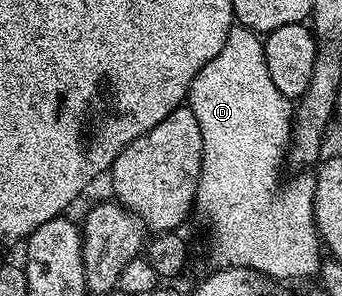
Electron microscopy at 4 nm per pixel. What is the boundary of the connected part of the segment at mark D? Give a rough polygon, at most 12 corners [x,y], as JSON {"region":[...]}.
{"region":[[229,29],[187,104],[198,211],[225,266],[320,275],[314,179],[258,31]]}

